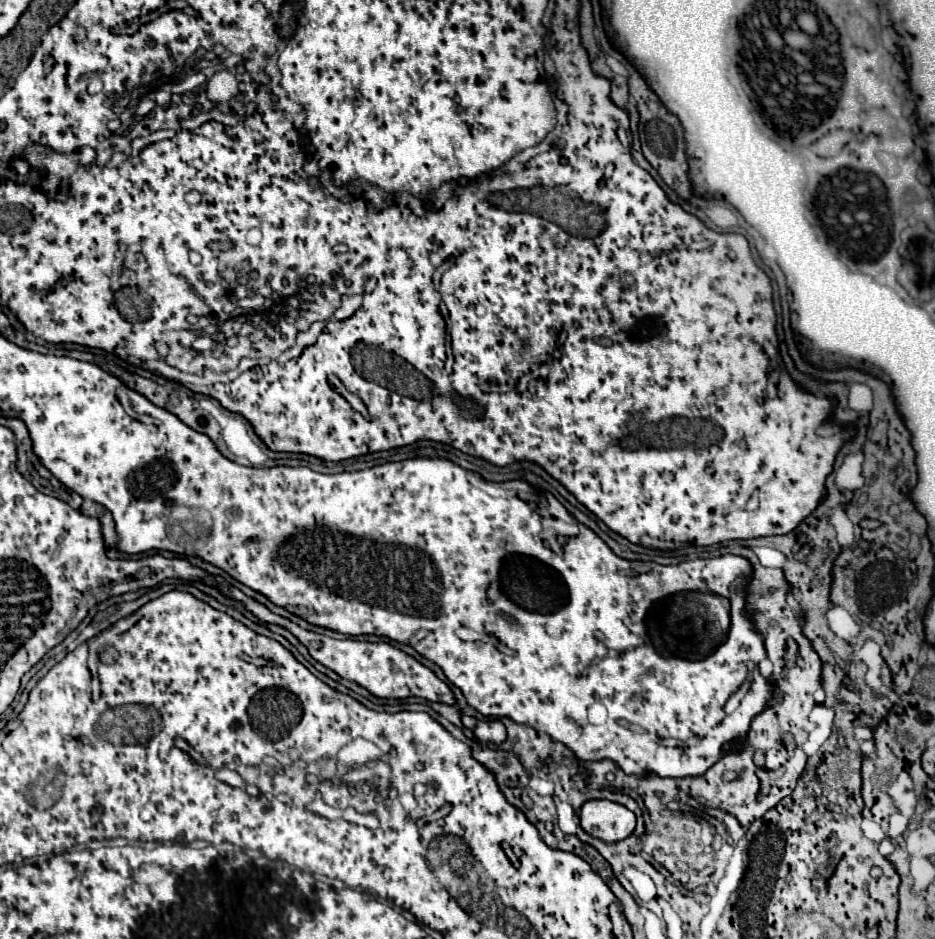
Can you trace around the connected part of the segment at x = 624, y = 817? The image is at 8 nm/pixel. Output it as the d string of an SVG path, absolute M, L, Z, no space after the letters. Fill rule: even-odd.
M588 800L580 810L580 826L590 836L614 844L634 832L636 816L622 804L610 800Z

